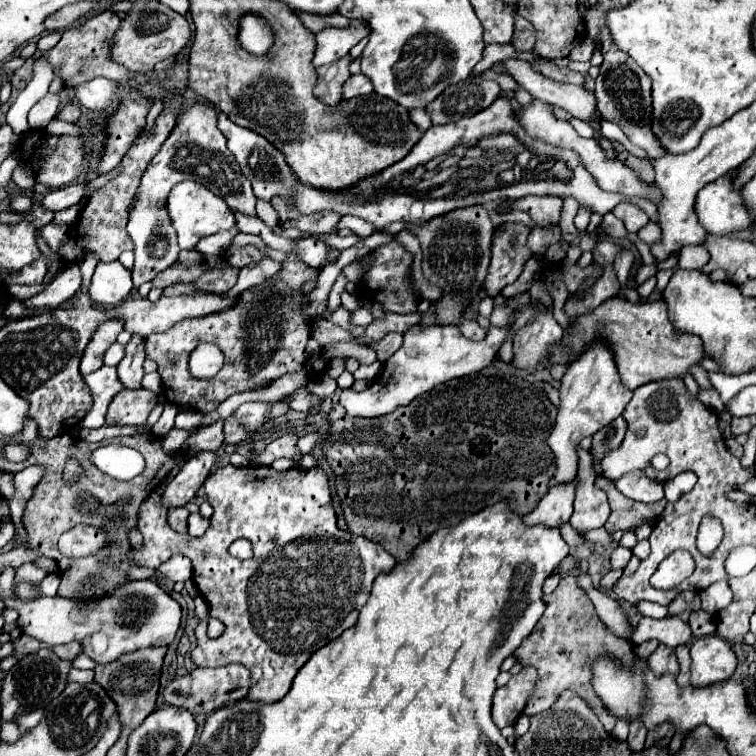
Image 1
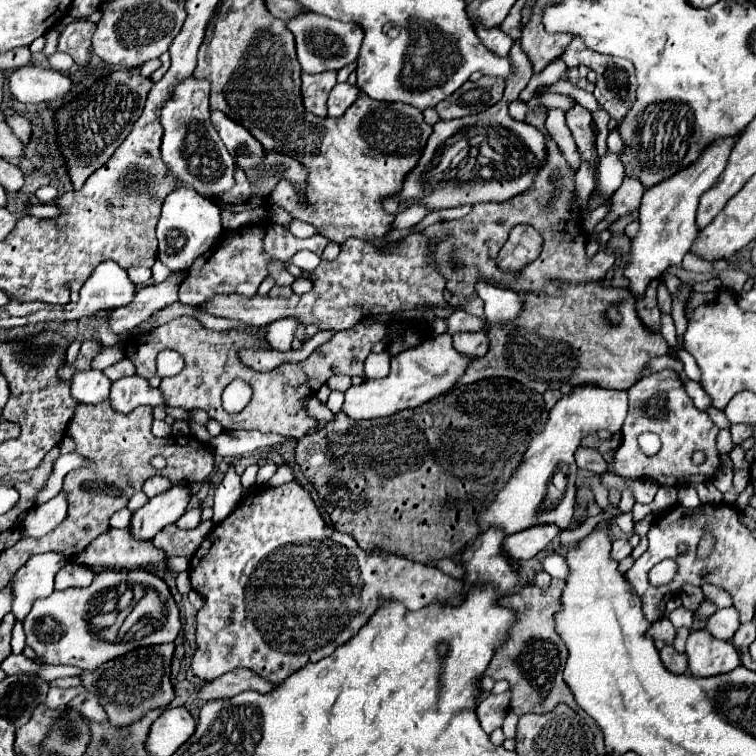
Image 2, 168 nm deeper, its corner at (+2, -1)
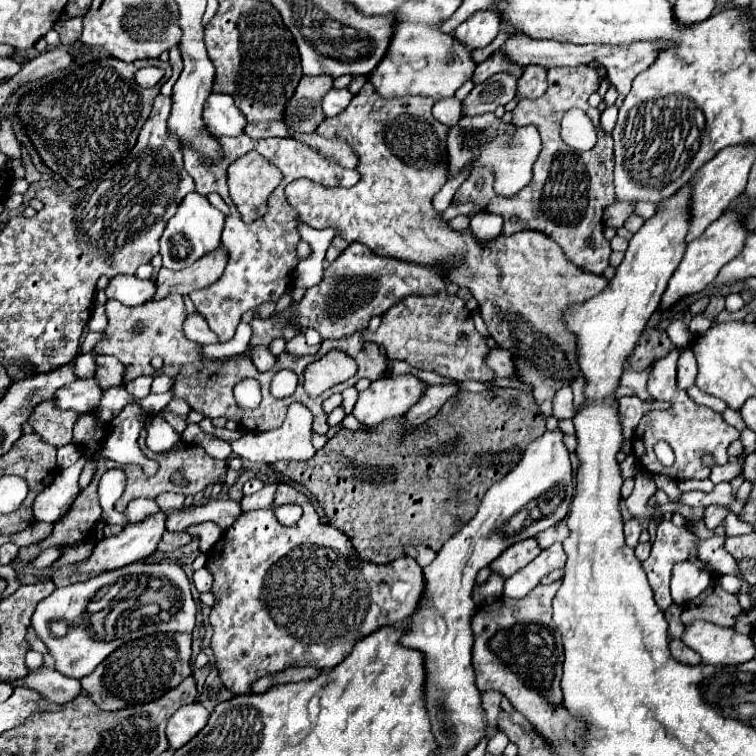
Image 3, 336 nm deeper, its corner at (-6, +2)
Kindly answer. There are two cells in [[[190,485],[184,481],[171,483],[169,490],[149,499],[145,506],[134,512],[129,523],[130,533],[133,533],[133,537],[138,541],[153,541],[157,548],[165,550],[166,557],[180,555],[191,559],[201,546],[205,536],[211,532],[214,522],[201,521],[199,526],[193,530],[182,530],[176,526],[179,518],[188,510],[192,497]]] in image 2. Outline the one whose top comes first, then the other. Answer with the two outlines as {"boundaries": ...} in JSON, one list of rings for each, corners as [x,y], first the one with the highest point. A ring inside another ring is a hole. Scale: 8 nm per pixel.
{"boundaries":[[[[184,481],[171,483],[169,490],[149,499],[145,506],[134,512],[129,523],[130,533],[133,533],[133,537],[138,541],[152,541],[159,530],[165,529],[168,524],[176,524],[188,510],[192,497],[190,485]]],[[[201,521],[193,530],[182,530],[176,524],[168,524],[155,534],[152,541],[157,548],[165,550],[166,557],[180,555],[191,559],[213,526],[213,521]]]]}

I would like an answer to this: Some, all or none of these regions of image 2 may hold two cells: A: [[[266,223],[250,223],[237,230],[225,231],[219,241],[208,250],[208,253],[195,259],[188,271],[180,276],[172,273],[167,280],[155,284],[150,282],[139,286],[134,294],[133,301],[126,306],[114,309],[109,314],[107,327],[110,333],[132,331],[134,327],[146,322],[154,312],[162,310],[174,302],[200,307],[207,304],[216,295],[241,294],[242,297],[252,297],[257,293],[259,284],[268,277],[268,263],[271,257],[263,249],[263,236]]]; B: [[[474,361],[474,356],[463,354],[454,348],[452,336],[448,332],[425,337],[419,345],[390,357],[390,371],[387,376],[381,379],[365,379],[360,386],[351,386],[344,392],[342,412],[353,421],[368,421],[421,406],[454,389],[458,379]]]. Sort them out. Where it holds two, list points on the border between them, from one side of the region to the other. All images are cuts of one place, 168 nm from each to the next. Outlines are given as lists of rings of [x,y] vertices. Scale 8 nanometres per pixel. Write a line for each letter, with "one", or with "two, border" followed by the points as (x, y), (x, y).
A: two, border (185, 272), (177, 287), (178, 300)
B: one

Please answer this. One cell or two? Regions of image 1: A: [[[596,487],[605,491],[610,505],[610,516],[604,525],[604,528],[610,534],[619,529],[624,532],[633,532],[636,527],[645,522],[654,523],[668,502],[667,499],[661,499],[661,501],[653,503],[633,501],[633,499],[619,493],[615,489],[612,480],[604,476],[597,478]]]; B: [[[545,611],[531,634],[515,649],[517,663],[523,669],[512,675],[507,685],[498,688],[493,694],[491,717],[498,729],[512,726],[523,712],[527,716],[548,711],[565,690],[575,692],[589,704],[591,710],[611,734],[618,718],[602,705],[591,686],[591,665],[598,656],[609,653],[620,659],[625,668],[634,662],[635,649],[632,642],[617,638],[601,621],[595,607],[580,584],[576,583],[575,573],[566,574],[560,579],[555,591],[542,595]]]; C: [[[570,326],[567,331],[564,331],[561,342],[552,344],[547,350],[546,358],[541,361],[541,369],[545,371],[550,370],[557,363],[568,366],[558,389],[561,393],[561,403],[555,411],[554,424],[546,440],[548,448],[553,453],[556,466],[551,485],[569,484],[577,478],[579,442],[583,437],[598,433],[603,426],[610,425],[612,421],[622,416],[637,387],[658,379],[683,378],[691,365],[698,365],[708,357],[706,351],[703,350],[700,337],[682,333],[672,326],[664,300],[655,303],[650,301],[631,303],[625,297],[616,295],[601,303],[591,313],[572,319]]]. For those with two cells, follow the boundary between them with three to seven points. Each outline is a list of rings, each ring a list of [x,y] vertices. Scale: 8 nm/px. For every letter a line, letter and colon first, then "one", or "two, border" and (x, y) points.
A: one
B: two, border (523, 666), (531, 665), (537, 673), (534, 686), (523, 705), (524, 711)
C: two, border (568, 366), (591, 343), (601, 340), (609, 348), (619, 379), (632, 392)

